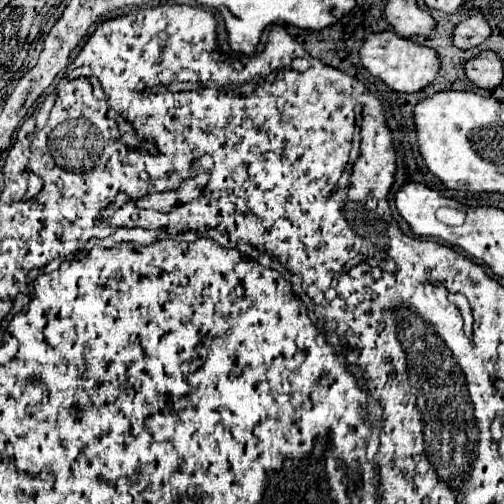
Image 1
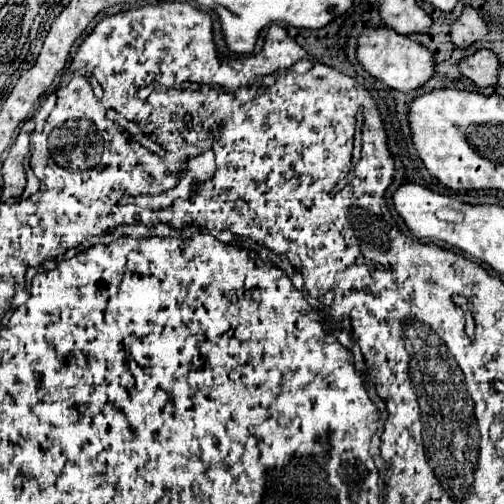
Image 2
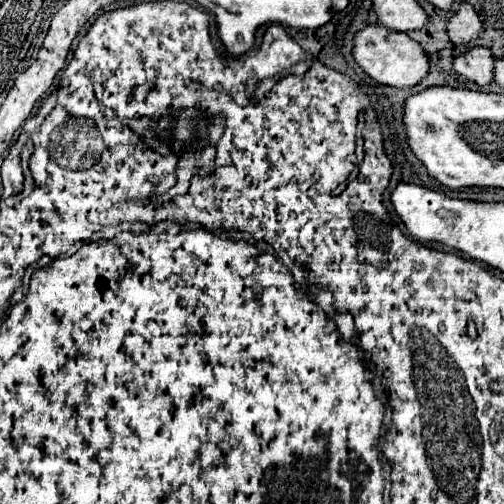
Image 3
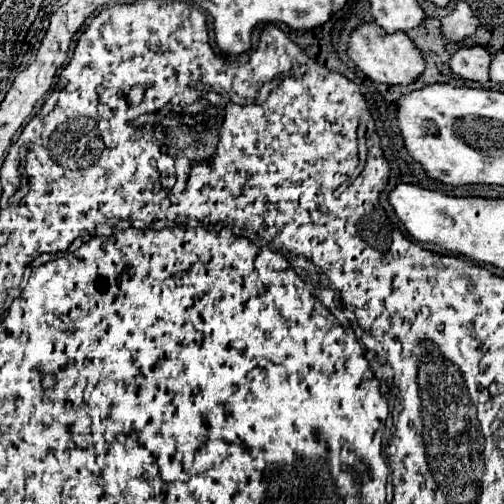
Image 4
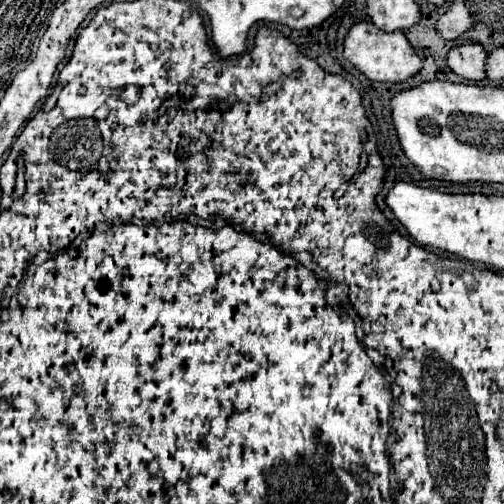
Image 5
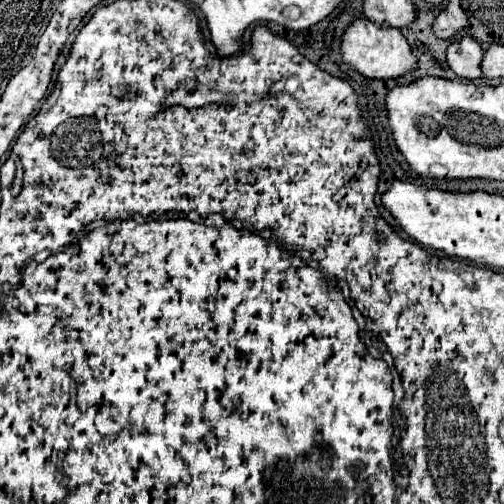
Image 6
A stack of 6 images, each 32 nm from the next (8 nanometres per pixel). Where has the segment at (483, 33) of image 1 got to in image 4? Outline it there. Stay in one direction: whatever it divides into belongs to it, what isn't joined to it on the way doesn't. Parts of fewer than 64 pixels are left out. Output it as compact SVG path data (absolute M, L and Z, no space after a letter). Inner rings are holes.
M458 2L456 10L442 20L442 32L452 42L462 42L478 30L480 22L476 20L472 8L466 2Z

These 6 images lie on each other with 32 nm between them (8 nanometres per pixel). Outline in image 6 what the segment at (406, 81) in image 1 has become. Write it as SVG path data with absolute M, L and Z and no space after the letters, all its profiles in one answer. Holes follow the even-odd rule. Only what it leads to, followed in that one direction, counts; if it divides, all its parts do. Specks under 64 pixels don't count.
M358 18L346 28L342 36L342 58L366 78L376 80L398 80L418 68L418 58L412 54L408 40L398 28L378 28L366 18Z

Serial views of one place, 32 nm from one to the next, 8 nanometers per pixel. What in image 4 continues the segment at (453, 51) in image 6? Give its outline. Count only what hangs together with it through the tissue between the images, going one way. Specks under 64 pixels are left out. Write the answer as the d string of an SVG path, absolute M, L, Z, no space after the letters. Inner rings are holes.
M472 46L472 48L462 48L452 56L450 68L454 74L462 76L464 80L474 80L478 84L486 84L490 80L490 76L488 76L490 62L492 62L492 54L486 48Z

